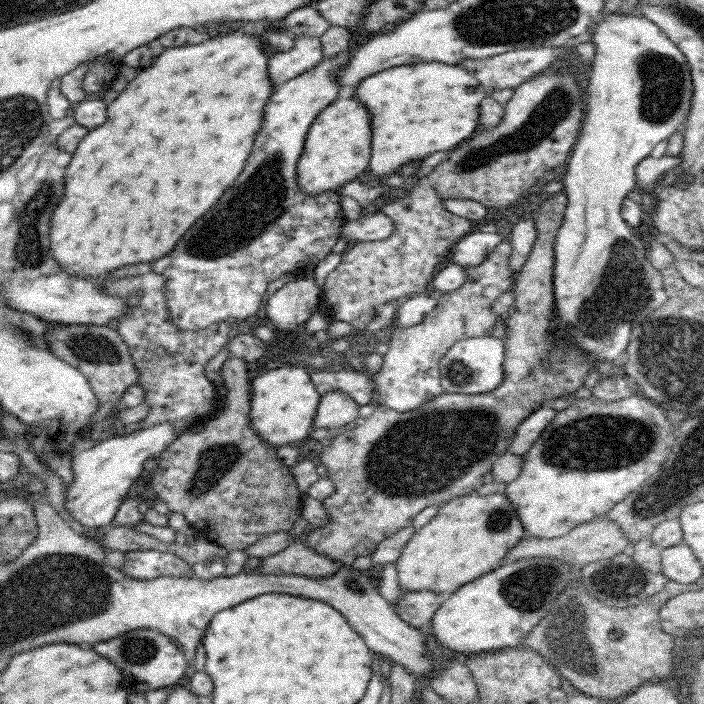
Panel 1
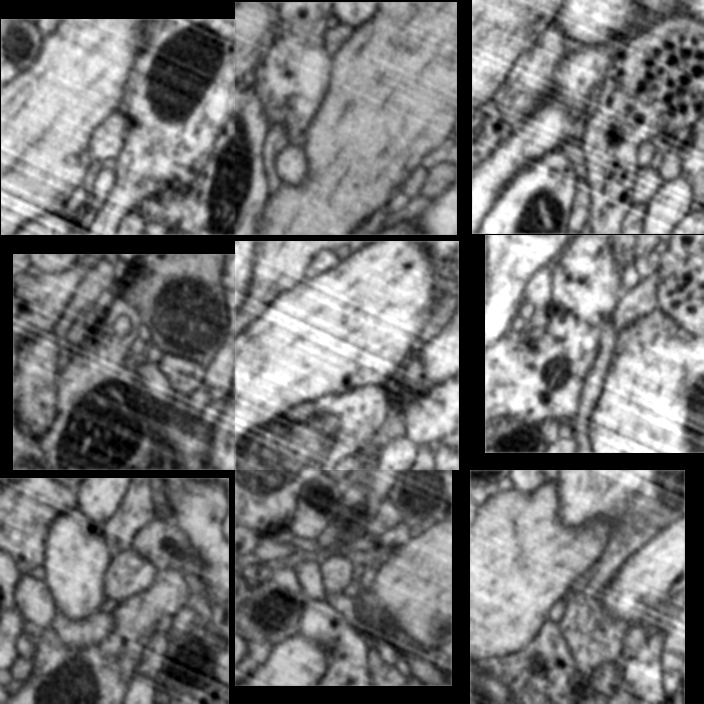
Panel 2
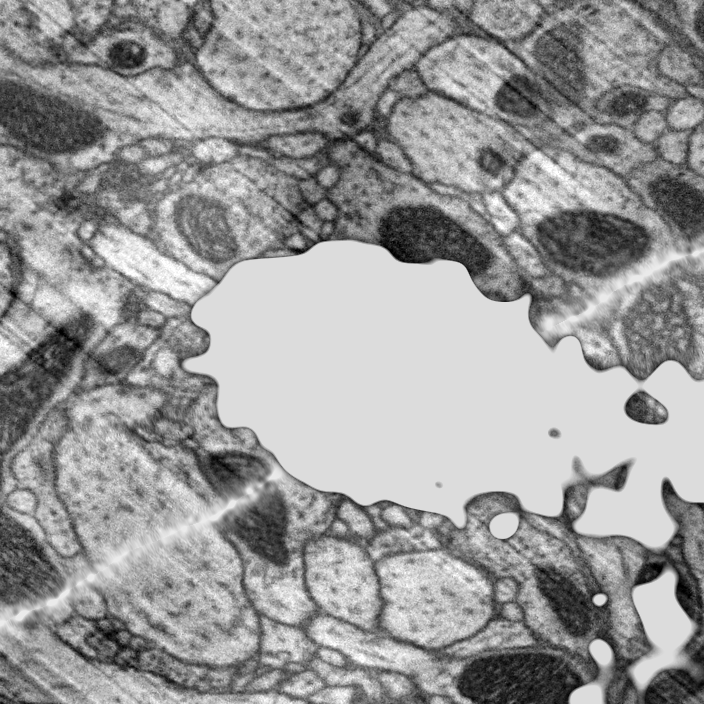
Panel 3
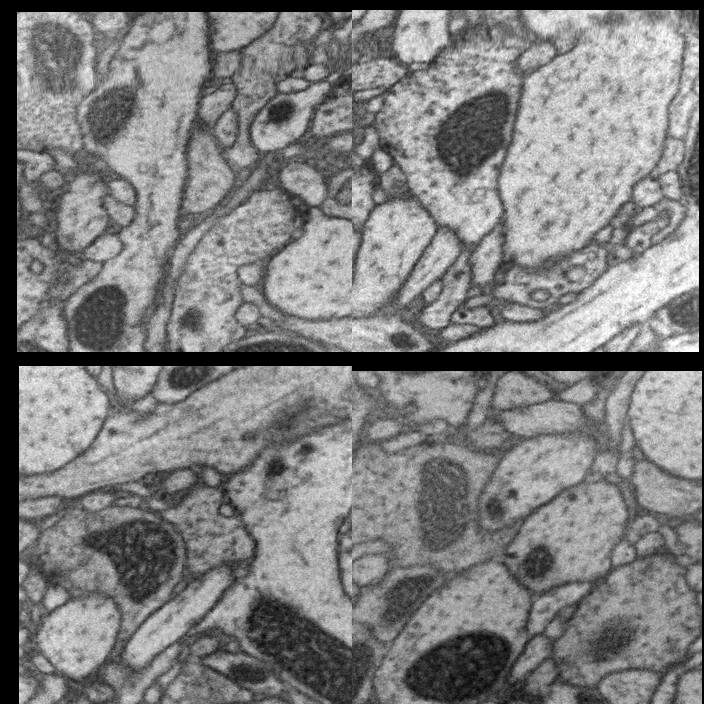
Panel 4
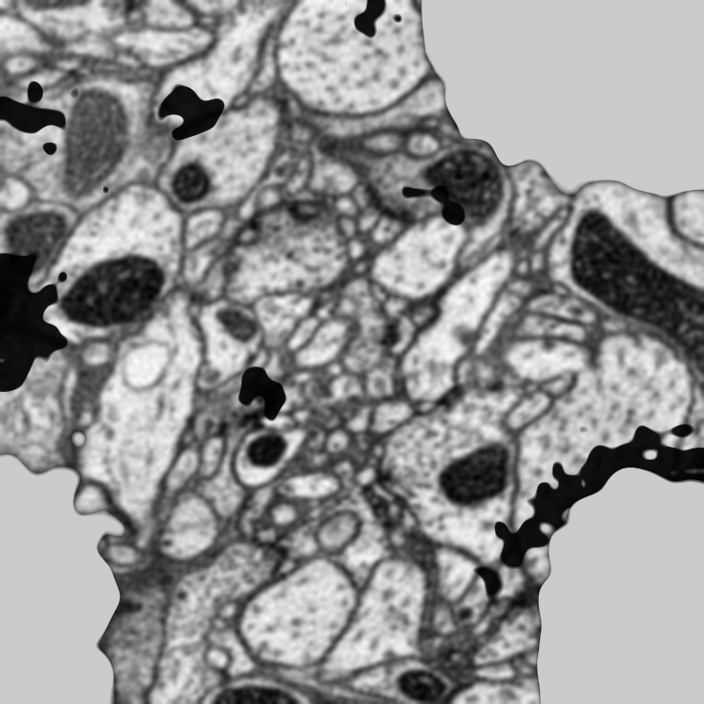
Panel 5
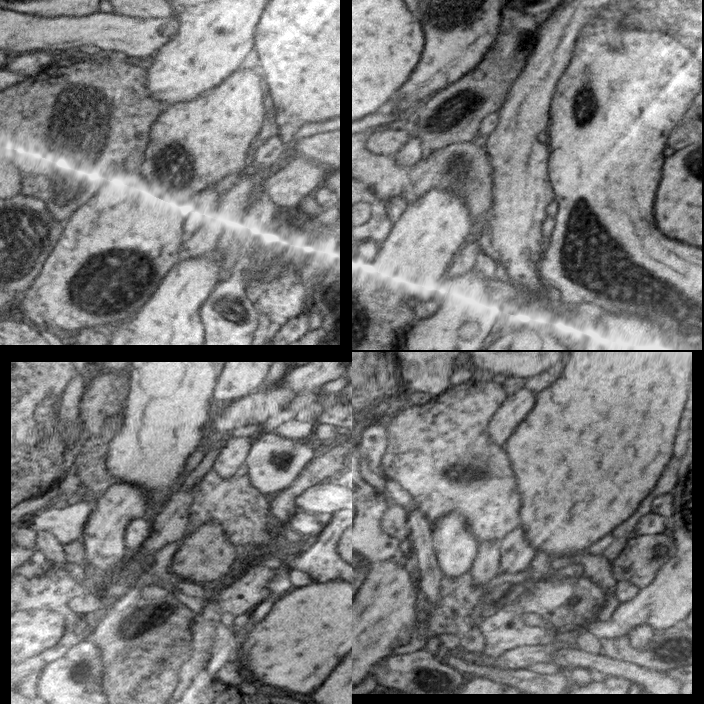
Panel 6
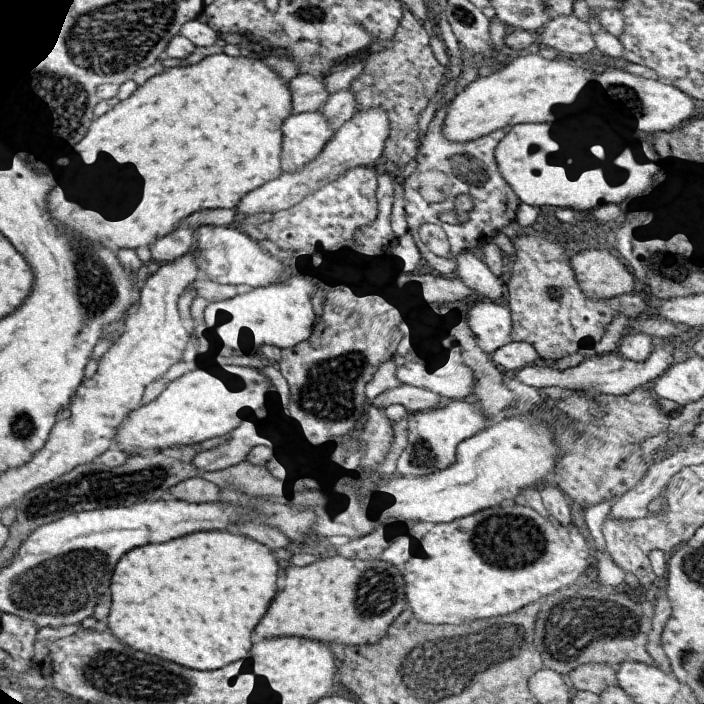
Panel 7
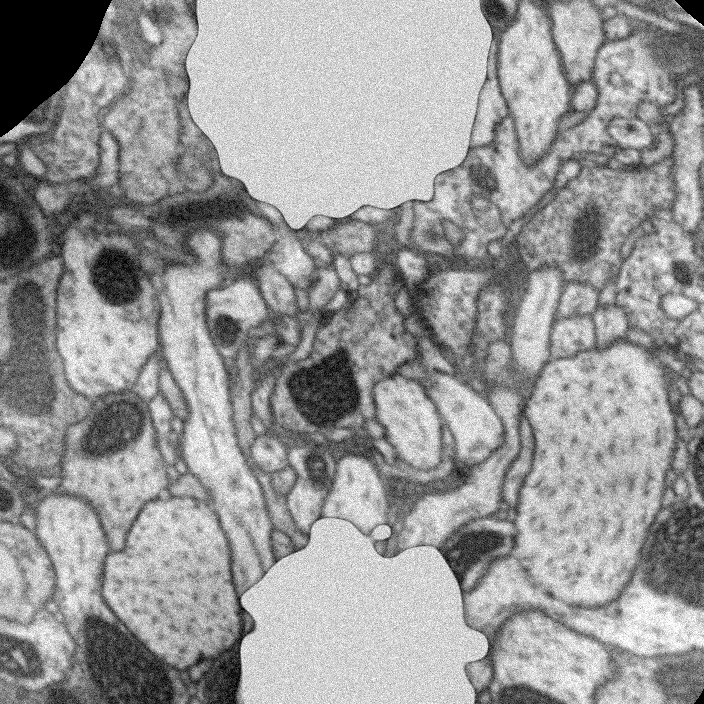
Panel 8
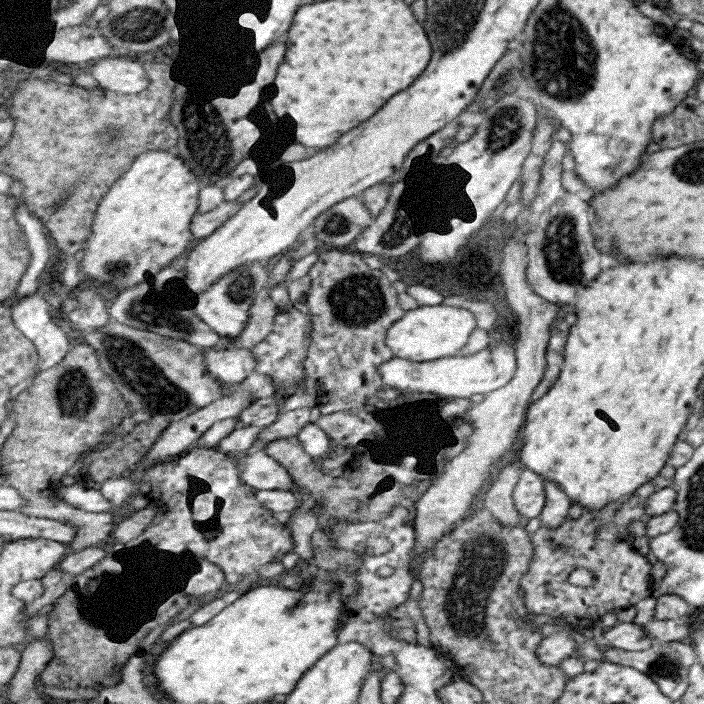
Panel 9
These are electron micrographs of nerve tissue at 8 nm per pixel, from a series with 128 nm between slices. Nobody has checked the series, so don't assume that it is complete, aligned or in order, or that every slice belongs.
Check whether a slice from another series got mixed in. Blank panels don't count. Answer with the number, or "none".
2

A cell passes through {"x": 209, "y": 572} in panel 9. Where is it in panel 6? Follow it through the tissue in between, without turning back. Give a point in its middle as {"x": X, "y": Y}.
{"x": 207, "y": 554}

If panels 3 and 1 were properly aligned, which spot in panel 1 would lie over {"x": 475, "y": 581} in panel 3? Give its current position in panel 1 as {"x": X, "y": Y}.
{"x": 475, "y": 122}

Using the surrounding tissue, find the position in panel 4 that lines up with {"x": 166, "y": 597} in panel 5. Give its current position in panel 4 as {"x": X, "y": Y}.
{"x": 182, "y": 257}

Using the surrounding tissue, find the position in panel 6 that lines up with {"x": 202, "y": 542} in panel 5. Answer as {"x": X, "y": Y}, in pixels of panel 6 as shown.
{"x": 220, "y": 553}

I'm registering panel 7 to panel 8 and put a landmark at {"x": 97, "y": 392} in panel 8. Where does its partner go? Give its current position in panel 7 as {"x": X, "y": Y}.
{"x": 402, "y": 604}

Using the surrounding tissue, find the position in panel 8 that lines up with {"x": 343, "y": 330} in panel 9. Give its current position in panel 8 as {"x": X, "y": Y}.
{"x": 331, "y": 364}

